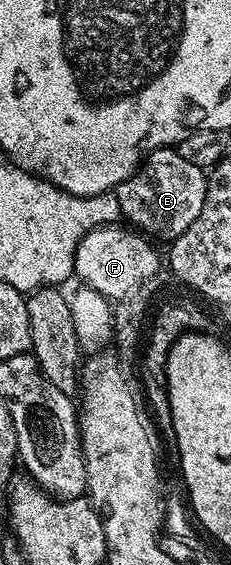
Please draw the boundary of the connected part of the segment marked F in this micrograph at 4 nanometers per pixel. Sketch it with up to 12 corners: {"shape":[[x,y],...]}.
{"shape":[[132,227],[92,228],[77,247],[80,283],[117,302],[163,260]]}

